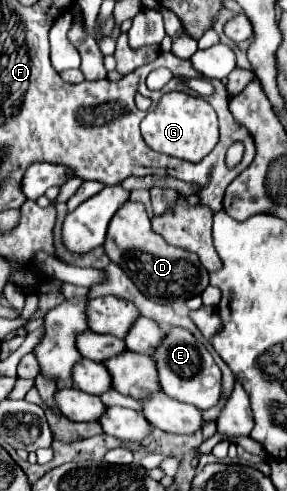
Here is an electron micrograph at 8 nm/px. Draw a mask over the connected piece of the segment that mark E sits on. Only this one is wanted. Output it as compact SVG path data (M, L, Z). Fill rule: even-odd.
M175 327L167 333L163 343L153 355L159 371L159 381L163 391L183 403L191 403L199 409L211 409L221 399L221 369L215 365L211 353L199 343L189 331Z

